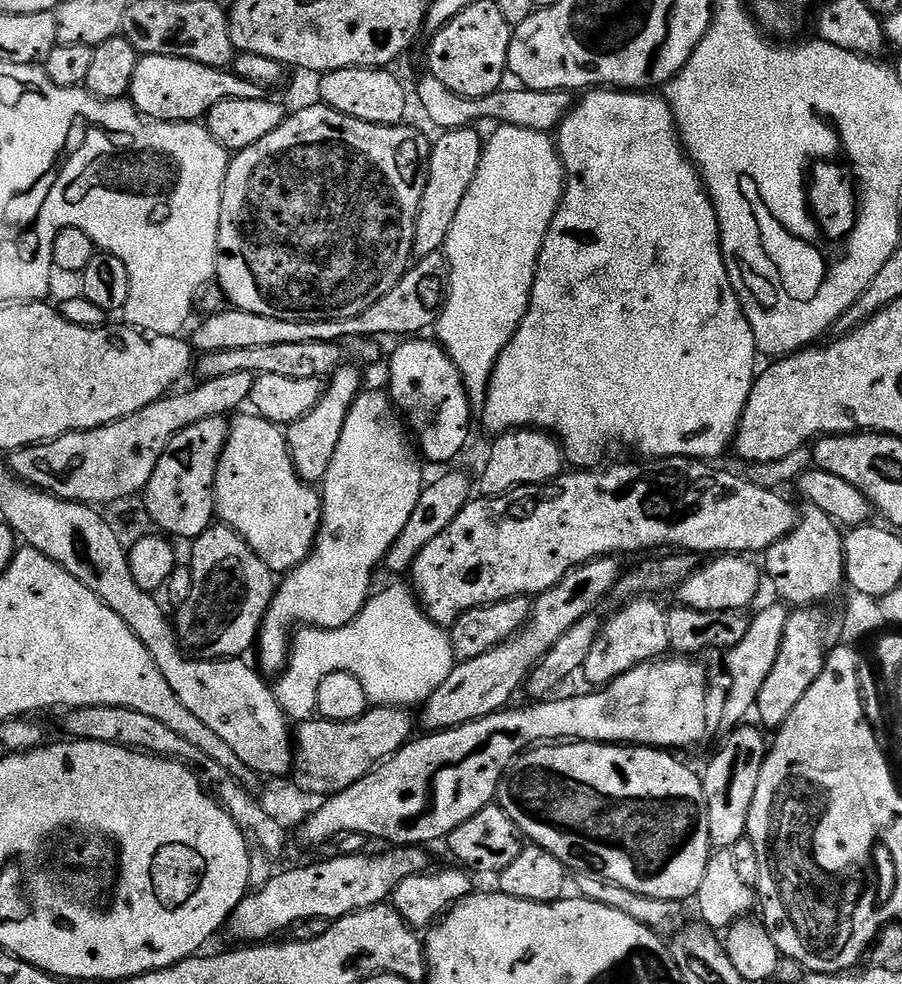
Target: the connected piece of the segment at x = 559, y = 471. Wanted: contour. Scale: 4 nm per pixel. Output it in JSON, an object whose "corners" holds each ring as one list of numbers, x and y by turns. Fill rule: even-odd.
{"corners":[[513,428,510,432,499,433,493,440,496,441,488,452,488,461,484,464,480,484,478,480,478,492,481,497,502,496,511,493,511,488,532,490,558,479,566,471,564,447,550,432,534,428]]}

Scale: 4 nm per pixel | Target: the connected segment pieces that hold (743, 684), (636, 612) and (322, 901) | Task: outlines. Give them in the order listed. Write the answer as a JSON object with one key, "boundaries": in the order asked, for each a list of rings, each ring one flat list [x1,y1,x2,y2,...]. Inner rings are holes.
{"boundaries":[[[783,603,768,604,760,613,755,613,750,622,750,630,746,630,746,638,738,642,733,648,727,649,728,676,732,679,732,689,724,700,724,720,728,726,736,726,749,711,756,707,756,699,762,690,762,682,774,670,774,662,778,659,778,650,782,650,782,638,786,634,786,622,789,609]],[[651,595,633,598,620,606,620,609,609,620,603,621,600,636,594,642,594,646,590,650,590,658,586,658,582,669,582,676,585,676,592,683,592,686,607,686,620,676,635,673,639,664,659,660,669,651,670,633,666,626,668,613,665,605,660,605,656,600,659,599,653,598]],[[396,846,384,851,388,852,381,856,332,854,329,860,320,860,305,868,292,868,289,872,277,871,270,882,266,882,266,886,249,891,242,902,238,902,227,922,226,932,236,942,268,942,275,937,272,936,275,932,288,927,291,929,303,920,340,920,343,916,385,903,398,882,414,878,414,874,422,874,433,867,432,860,428,857,429,849,424,846]]]}

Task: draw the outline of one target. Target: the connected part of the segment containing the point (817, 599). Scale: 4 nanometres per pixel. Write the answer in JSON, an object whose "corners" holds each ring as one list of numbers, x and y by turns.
{"corners":[[808,506,797,519,796,529,769,546,762,556,762,568,772,579,781,601,790,606,820,606,840,587,845,587,844,537,841,525,822,510]]}

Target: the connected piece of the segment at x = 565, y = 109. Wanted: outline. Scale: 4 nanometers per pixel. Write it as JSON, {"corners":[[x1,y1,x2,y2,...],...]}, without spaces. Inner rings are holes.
{"corners":[[424,74,420,85,416,88,416,96,420,99,429,122,436,127,436,130,467,128,475,125,477,123,475,120,488,119,496,120,495,122,500,124,514,124,539,132,551,133,560,127,564,117,574,107,574,96,571,91,555,92,554,90,534,90,523,86,515,87,505,87,489,96,471,100,462,94,454,94,454,90,450,90,450,86,444,85,443,82,438,82,438,78]]}

